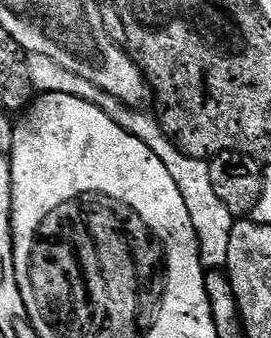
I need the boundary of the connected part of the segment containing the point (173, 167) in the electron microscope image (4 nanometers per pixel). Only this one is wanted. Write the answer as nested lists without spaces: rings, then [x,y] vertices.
[[[30,52],[26,55],[25,61],[27,62],[27,74],[31,74],[31,82],[38,93],[71,94],[71,98],[83,98],[87,102],[99,106],[99,110],[103,110],[116,124],[123,126],[123,130],[127,130],[127,134],[139,138],[139,142],[143,142],[152,150],[155,158],[159,158],[159,162],[163,162],[163,166],[167,166],[167,174],[171,174],[171,178],[175,178],[175,186],[179,186],[179,194],[183,194],[183,206],[187,206],[187,214],[191,214],[191,226],[195,226],[202,266],[207,270],[224,269],[227,262],[227,246],[231,246],[231,230],[235,217],[215,195],[215,189],[211,187],[211,170],[208,163],[181,153],[165,136],[165,132],[161,128],[161,121],[156,115],[148,116],[141,108],[130,108],[128,104],[122,104],[111,94],[99,90],[99,86],[91,86],[91,82],[87,82],[87,78],[79,78],[79,74],[71,74],[71,70],[63,70],[63,66],[59,66],[59,62],[54,62],[44,54]]]

